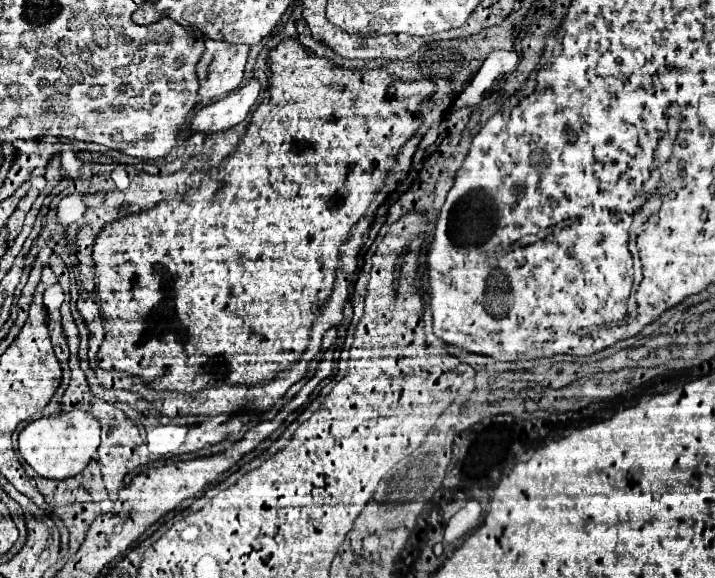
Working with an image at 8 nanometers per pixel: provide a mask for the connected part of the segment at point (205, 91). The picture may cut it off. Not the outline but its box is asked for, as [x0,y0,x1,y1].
[196,40,248,102]

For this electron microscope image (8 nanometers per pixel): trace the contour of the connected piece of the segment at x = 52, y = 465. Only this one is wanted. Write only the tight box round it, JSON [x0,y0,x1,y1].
[18,410,100,480]

